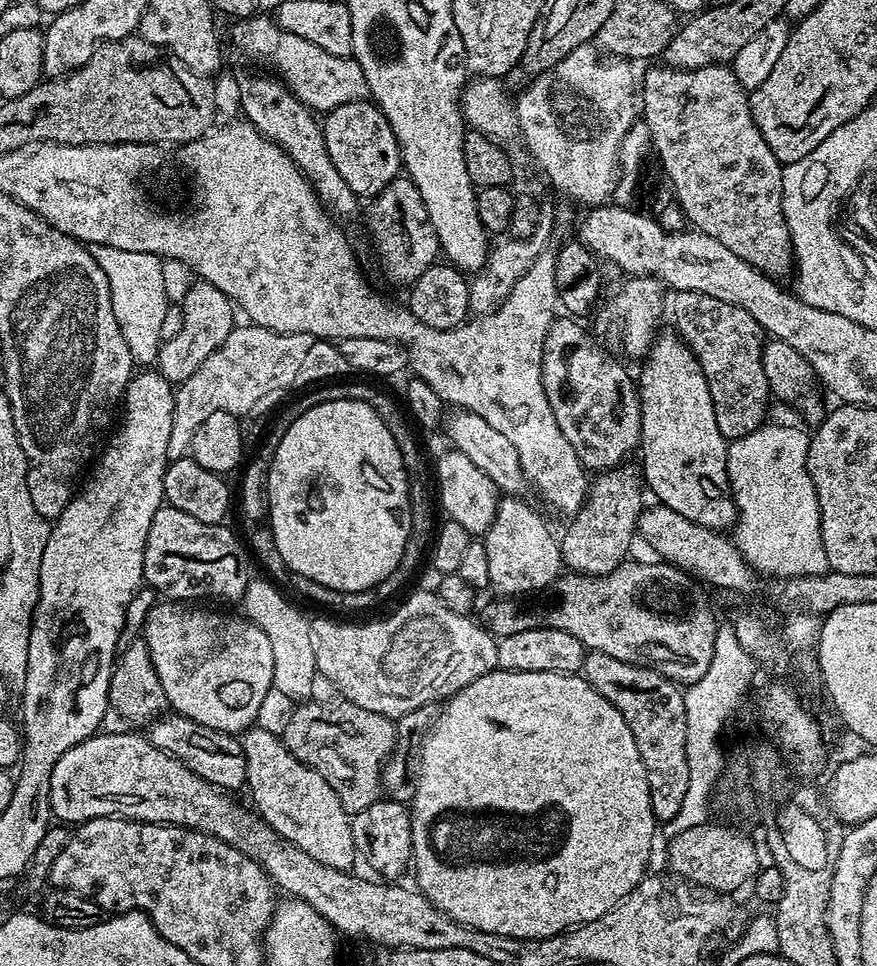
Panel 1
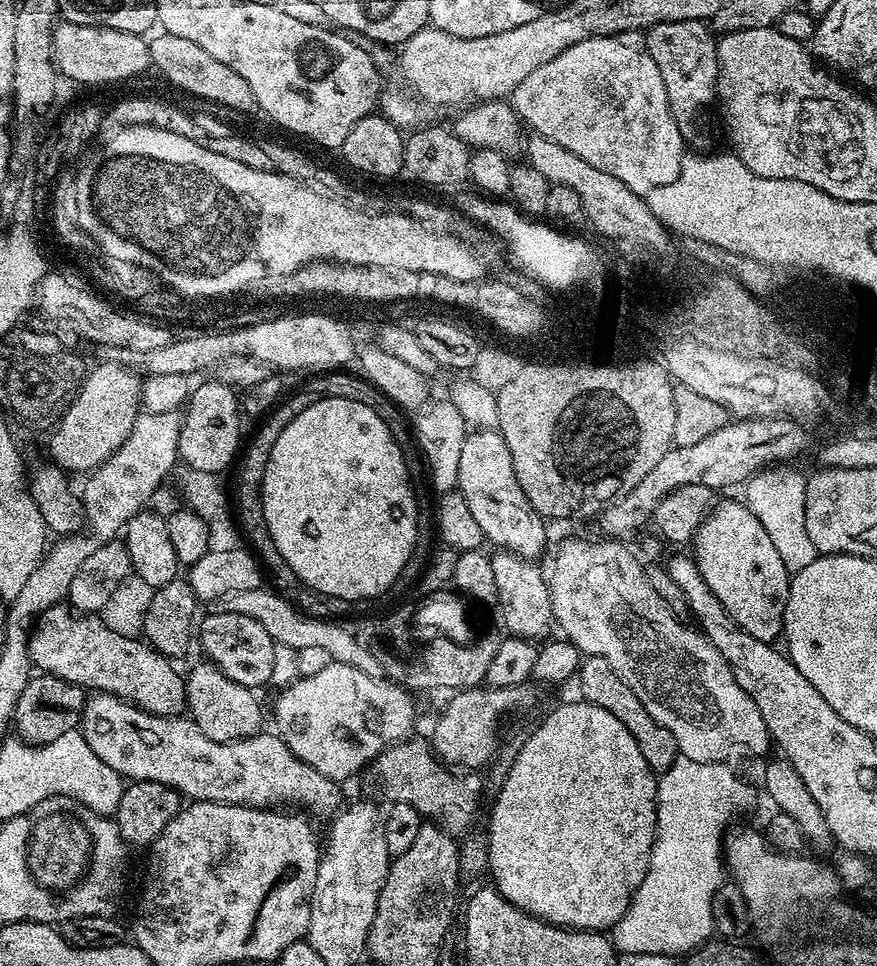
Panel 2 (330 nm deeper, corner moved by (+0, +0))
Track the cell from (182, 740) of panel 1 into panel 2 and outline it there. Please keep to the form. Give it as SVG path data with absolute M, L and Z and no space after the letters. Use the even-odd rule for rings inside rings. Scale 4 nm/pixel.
M62 602L48 607L35 617L28 638L28 656L33 667L47 675L60 677L90 692L110 693L155 716L181 715L186 706L185 679L175 670L167 657L156 652L151 645L141 639L130 639L116 634L102 624L99 615L77 613Z

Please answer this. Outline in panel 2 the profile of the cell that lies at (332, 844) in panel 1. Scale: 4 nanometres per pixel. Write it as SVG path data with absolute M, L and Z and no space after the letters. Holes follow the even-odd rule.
M211 662L192 664L186 672L186 712L193 722L214 742L243 740L261 731L260 700L253 689L234 682L220 668Z

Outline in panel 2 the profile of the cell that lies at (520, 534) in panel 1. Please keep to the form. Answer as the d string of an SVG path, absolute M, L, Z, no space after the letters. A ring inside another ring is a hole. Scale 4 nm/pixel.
M482 428L467 433L456 467L456 482L458 491L466 498L466 506L470 506L478 526L482 526L482 534L489 545L496 544L492 546L520 556L539 557L548 540L548 532L544 529L546 520L536 513L522 494L510 450L499 430Z

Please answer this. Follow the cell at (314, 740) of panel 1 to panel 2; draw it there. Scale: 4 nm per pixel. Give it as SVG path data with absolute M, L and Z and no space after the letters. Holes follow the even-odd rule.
M407 738L391 745L371 762L370 770L380 783L380 792L385 801L401 800L414 806L425 821L435 822L453 839L460 840L473 829L480 798L486 788L484 776L476 770L460 770L454 774L451 767L441 763L427 739L414 739Z

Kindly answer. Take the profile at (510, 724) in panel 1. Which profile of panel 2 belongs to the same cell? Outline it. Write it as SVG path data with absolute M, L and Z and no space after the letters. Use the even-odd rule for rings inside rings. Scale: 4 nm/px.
M576 698L573 704L560 704L536 729L527 733L524 745L516 757L511 757L507 765L508 777L503 777L499 785L500 793L492 804L492 813L488 816L488 867L487 871L492 874L494 887L502 893L514 906L518 906L531 916L539 920L545 920L548 924L554 924L561 928L573 930L608 930L613 927L630 906L631 898L646 877L647 866L650 862L651 847L654 846L656 824L656 786L657 773L646 766L646 758L642 758L642 750L638 750L638 742L610 714L610 710L602 710L602 706L594 706L583 699Z

